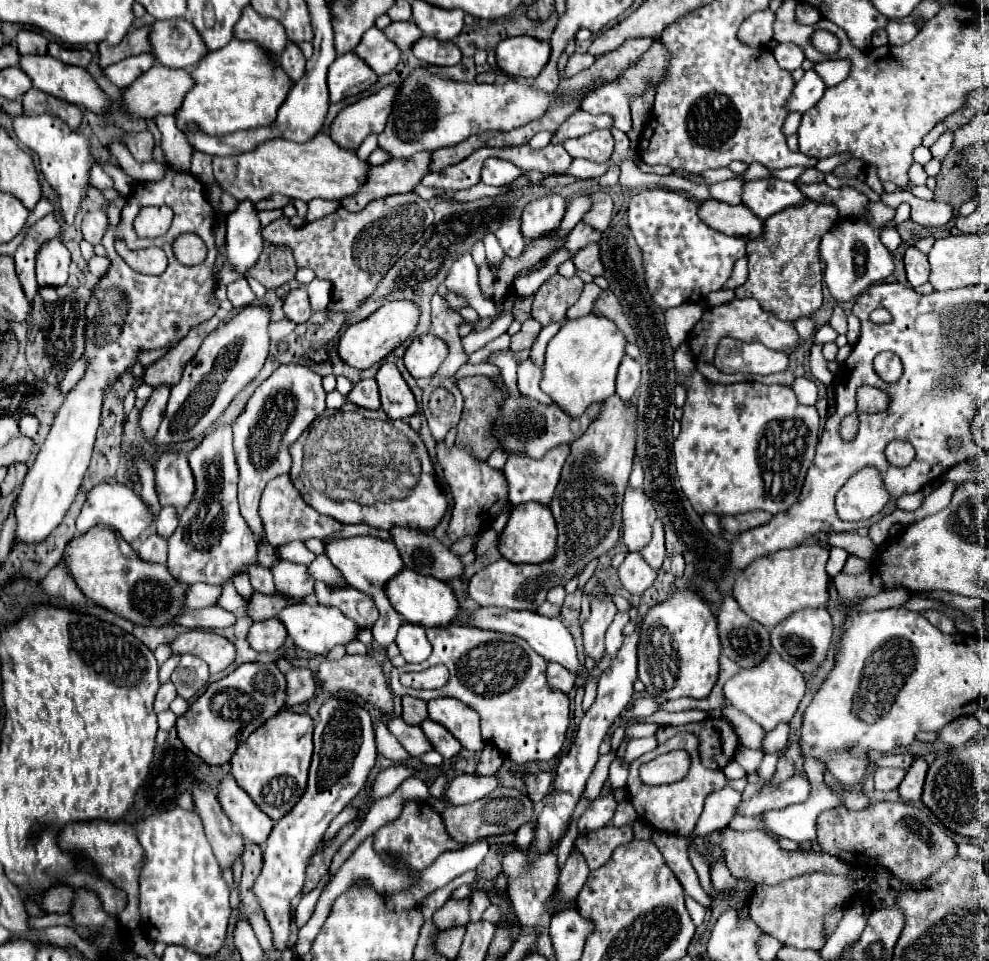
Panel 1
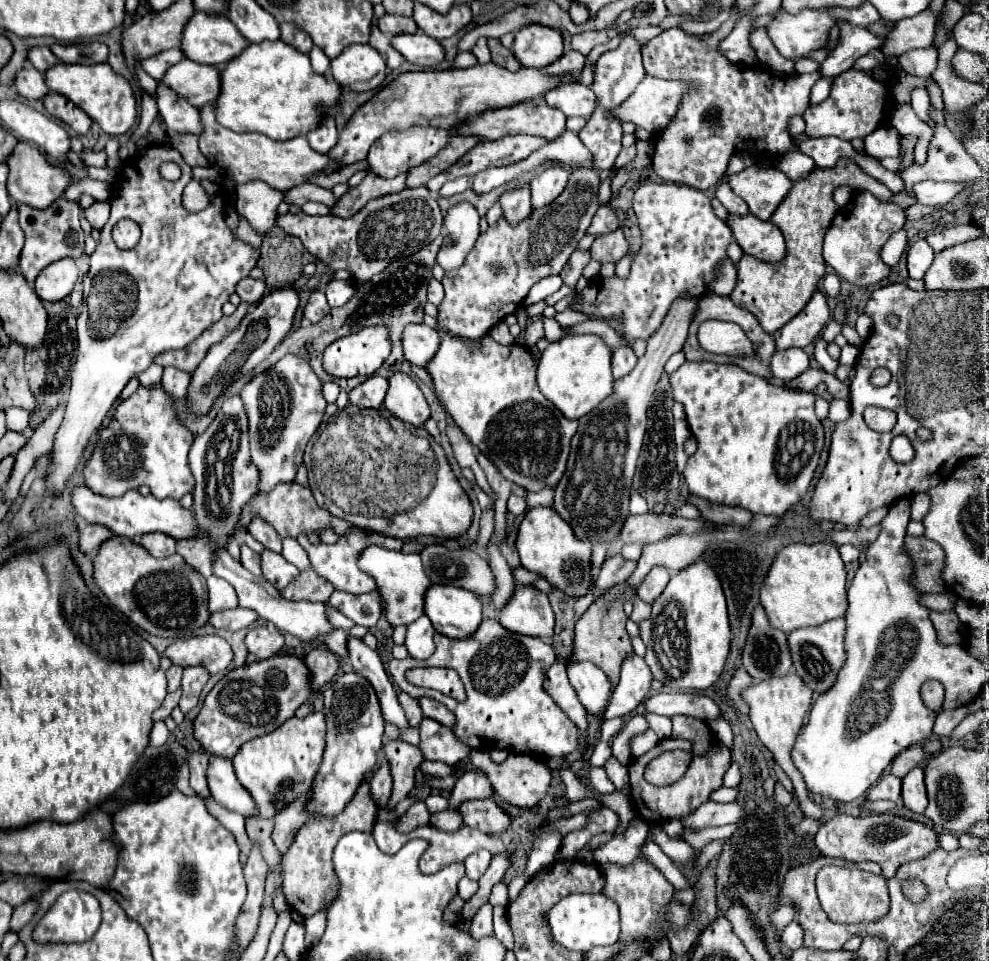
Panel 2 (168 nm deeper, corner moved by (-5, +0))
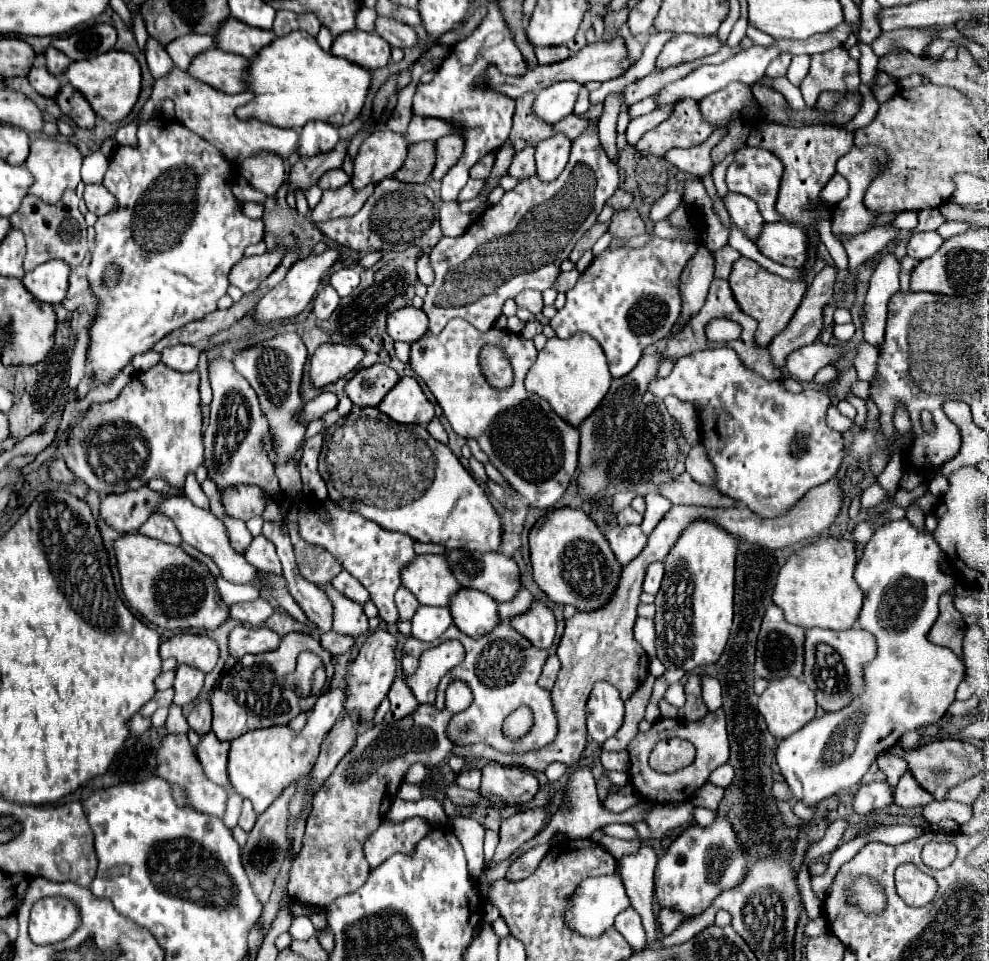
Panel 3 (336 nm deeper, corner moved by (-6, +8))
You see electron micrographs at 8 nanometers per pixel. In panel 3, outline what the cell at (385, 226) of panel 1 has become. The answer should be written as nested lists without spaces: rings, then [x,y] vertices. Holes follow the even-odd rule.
[[[387,177],[385,181],[375,185],[373,195],[367,199],[363,209],[353,217],[329,219],[325,223],[313,223],[313,225],[325,237],[335,241],[339,247],[347,247],[357,253],[363,253],[367,249],[373,249],[373,251],[391,251],[391,247],[405,249],[409,245],[419,245],[425,251],[425,249],[433,249],[441,241],[441,225],[439,225],[439,213],[435,209],[435,201],[437,201],[435,191],[429,185],[411,185],[411,183],[401,183],[401,181],[395,181],[393,177]]]

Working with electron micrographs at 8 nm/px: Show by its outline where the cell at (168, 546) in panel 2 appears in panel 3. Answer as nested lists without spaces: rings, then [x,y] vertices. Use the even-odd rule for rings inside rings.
[[[151,515],[141,527],[139,531],[147,537],[153,537],[157,541],[169,543],[169,545],[181,545],[181,535],[177,533],[177,527],[173,525],[173,521],[169,521],[169,517],[161,517],[161,515]]]

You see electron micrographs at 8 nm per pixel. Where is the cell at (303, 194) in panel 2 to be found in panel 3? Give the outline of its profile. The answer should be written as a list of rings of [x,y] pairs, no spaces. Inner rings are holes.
[[[333,169],[329,173],[325,173],[319,181],[317,181],[317,187],[321,187],[323,191],[325,189],[339,189],[341,185],[345,185],[349,181],[347,173],[343,169]]]

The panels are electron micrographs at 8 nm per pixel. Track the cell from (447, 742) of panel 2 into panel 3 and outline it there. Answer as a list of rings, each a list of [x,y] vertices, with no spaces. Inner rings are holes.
[[[453,679],[450,683],[443,711],[435,705],[419,705],[413,715],[401,721],[379,723],[357,735],[355,747],[339,761],[337,769],[313,797],[303,847],[289,875],[287,893],[291,901],[325,907],[337,897],[357,891],[367,881],[369,865],[363,855],[363,843],[387,815],[405,771],[417,761],[435,767],[443,763],[455,747],[447,737],[449,719],[469,707],[473,697],[465,681]]]

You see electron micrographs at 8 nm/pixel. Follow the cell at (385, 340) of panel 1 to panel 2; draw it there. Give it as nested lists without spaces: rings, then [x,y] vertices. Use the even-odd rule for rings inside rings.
[[[364,327],[358,333],[330,343],[322,355],[322,367],[332,377],[370,377],[386,361],[390,349],[384,327]]]

